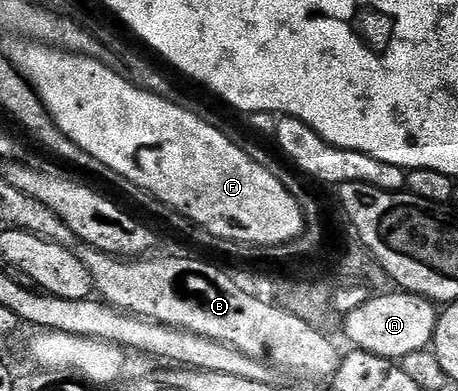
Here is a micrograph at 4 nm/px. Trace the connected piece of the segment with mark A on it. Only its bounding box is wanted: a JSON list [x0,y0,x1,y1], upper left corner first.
[343,292,438,359]

